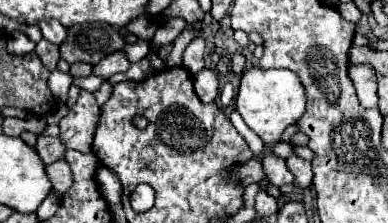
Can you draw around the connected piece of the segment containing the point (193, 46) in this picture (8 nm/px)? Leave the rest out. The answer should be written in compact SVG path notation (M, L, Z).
M200 33L186 47L186 51L182 55L182 63L184 63L184 69L188 69L192 75L196 75L204 67L204 39L202 39Z

